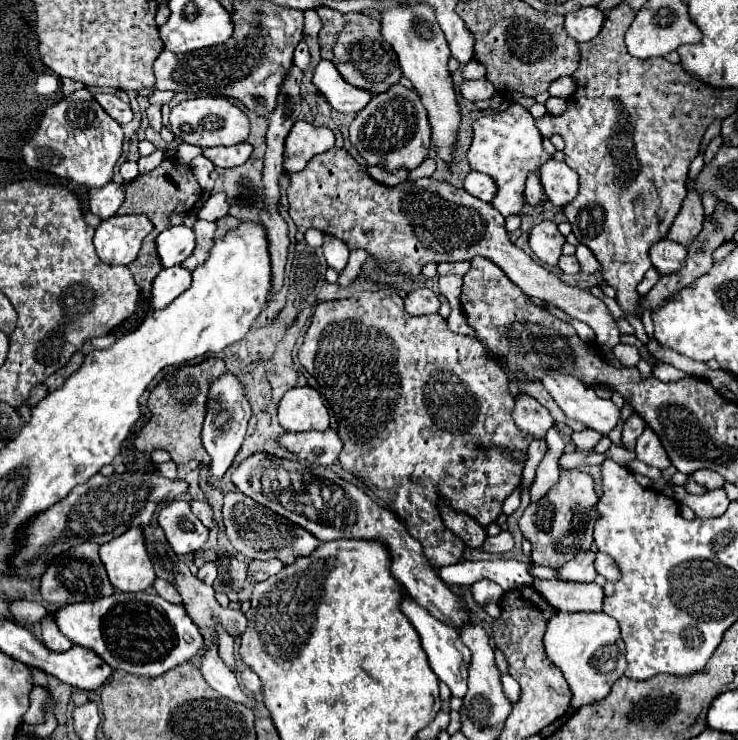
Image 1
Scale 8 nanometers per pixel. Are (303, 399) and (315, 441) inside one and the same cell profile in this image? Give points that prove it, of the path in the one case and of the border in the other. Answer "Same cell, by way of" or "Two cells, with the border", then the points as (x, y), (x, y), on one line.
Two cells, with the border (286, 433), (325, 431), (330, 428)

